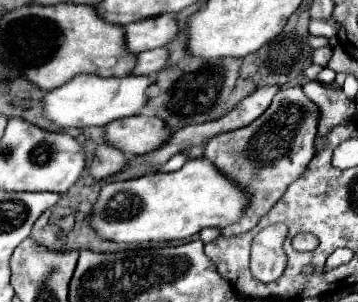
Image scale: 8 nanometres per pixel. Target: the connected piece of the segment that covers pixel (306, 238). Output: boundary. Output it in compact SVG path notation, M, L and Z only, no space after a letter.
M298 234L294 238L294 248L296 250L314 250L316 246L318 246L318 240L312 234Z

